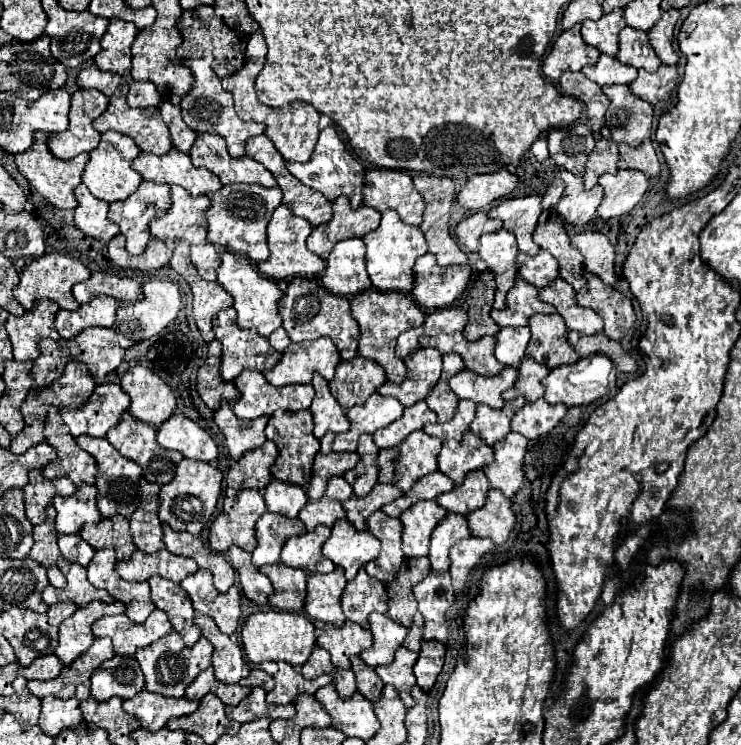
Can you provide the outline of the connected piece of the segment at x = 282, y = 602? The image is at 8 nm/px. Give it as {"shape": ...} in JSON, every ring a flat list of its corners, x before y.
{"shape":[[282,562,260,566,262,574,266,574,274,586,274,594,268,598,268,604,280,608,284,612,298,612,304,606,306,598,306,572,298,568,288,568]]}

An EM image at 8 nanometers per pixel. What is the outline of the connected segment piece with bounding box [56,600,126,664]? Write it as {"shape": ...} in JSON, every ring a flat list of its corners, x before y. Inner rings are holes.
{"shape":[[90,602,84,608,78,608,66,622,62,622,58,632,58,648,56,656,62,660,62,664,74,662,80,654,84,654,92,644,92,622,106,616,106,614,124,614,122,602]]}

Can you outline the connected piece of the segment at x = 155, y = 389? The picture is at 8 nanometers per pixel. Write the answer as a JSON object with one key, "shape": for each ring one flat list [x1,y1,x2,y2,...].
{"shape":[[146,366,130,368,120,386,132,400,130,414,150,426,158,428,176,408,176,396,170,386]]}

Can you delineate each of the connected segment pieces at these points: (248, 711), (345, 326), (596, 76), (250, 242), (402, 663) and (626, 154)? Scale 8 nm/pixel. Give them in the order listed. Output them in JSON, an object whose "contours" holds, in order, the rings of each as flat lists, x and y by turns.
{"contours":[[[252,688,252,692,238,704,238,706,226,706,226,716,230,720,236,720,240,724,252,722,262,716,272,716,272,718,294,718,296,708,294,704,286,706,272,706,266,702,266,692,262,688]],[[296,276,288,282,286,294,278,302,278,312,282,316,282,326,288,332,292,342,304,342,304,340,328,336,334,342,334,346,338,348,342,360,352,360,356,356,360,330,358,330,356,320,350,316,348,298,338,298,338,296,330,294,316,280]],[[600,56,596,64,592,66,584,66,582,68,584,76,594,80,596,84,604,86,604,84,630,84,638,70,634,70,632,66,626,66,622,62,618,62,614,56]],[[228,184,228,186,222,186,214,194,208,194,208,198,212,202,206,212,208,240,214,246,220,246,224,250,240,252,254,262,266,260,270,256,266,228,268,228,268,220,274,208,282,200,282,190,278,190,278,186,264,188,256,184]],[[400,646,396,650,396,656,394,656,394,662,392,664,374,668,376,674,382,678,384,684,396,686,396,690,398,690,402,702,406,704,406,708,412,708,414,706,414,700,410,696,410,690,416,684,416,678,414,678,414,672,412,672,412,666,414,666,416,658,418,658,416,652,410,652,404,646]],[[646,140,646,142,642,142,642,146,624,146,624,144,620,144,618,168,642,170,646,176,658,176,660,162,658,162,656,150,652,148,652,142]]]}

